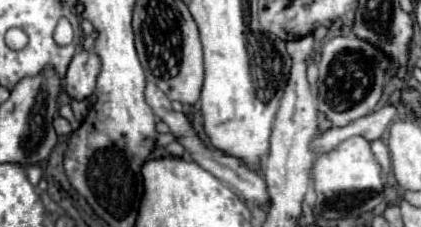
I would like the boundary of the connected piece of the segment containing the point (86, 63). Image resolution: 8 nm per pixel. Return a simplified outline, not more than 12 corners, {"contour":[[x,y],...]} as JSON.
{"contour":[[80,48],[64,90],[88,98],[100,74],[100,56]]}

